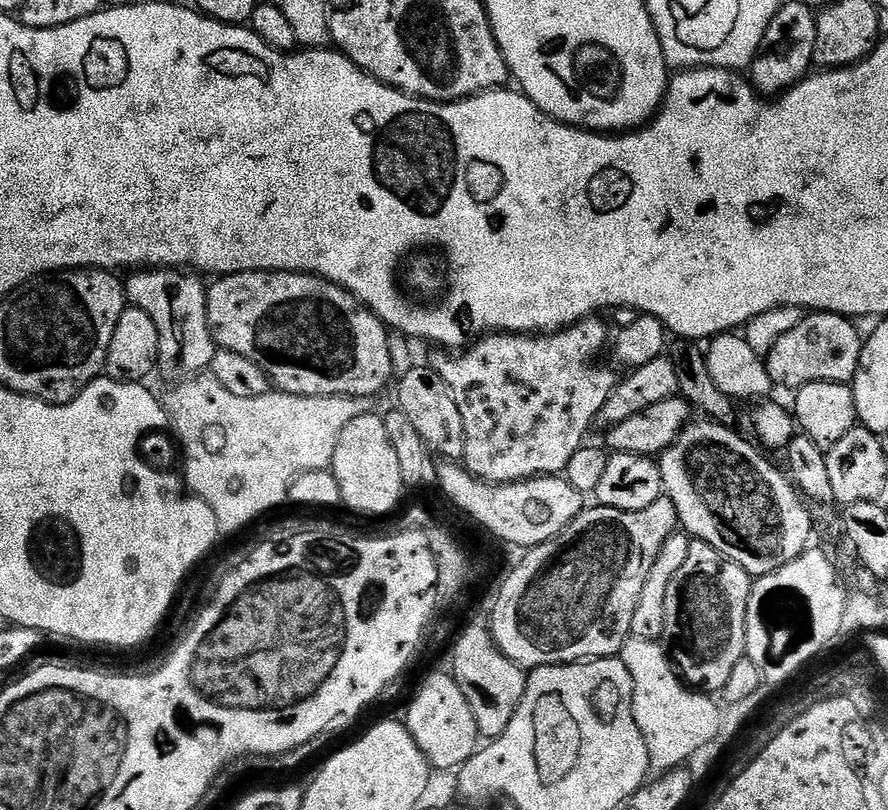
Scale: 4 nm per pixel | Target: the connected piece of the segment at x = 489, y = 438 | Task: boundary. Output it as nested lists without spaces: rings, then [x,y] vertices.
[[[599,315],[587,316],[568,328],[547,334],[484,334],[459,354],[433,351],[436,353],[430,367],[450,386],[450,394],[454,394],[454,403],[462,413],[466,430],[463,467],[476,479],[487,484],[509,484],[535,476],[558,476],[564,473],[576,451],[585,447],[584,439],[592,423],[597,423],[606,398],[610,398],[618,383],[618,376],[600,364],[600,355],[605,355],[610,344],[609,325],[600,319]]]

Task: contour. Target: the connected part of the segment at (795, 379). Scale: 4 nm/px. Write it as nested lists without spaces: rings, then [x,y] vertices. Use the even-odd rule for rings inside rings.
[[[812,312],[805,315],[804,320],[798,322],[798,326],[794,326],[794,330],[786,330],[786,334],[782,334],[778,342],[774,342],[774,346],[768,351],[766,363],[773,385],[780,387],[781,384],[789,390],[801,388],[810,382],[838,382],[851,385],[864,349],[862,332],[860,336],[859,330],[852,324],[855,323],[849,317],[839,316],[833,312]]]

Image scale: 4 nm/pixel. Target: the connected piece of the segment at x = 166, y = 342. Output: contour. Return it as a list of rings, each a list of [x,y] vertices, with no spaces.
[[[166,267],[136,270],[131,275],[132,277],[124,280],[124,298],[131,307],[146,310],[146,314],[150,314],[150,318],[154,321],[154,326],[158,326],[159,375],[164,375],[166,379],[172,380],[171,382],[183,382],[211,369],[212,359],[218,350],[218,345],[208,325],[208,289],[205,281],[200,281],[203,279],[195,271],[180,271]]]

